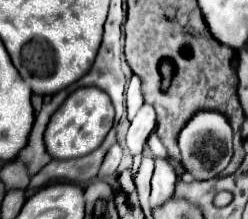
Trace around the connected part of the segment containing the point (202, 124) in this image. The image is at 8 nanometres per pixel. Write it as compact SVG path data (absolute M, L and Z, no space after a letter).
M216 110L196 112L178 134L178 148L182 156L182 168L186 174L192 174L194 180L216 178L232 158L232 128L228 118Z

